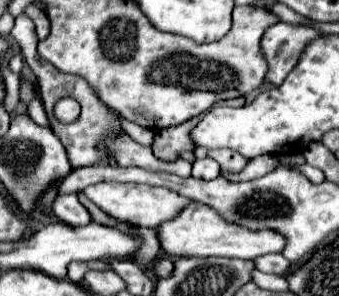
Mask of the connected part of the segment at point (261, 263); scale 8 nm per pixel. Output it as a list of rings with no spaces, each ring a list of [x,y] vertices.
[[[261,255],[255,259],[255,265],[263,273],[273,273],[273,275],[289,275],[291,263],[283,255]]]

